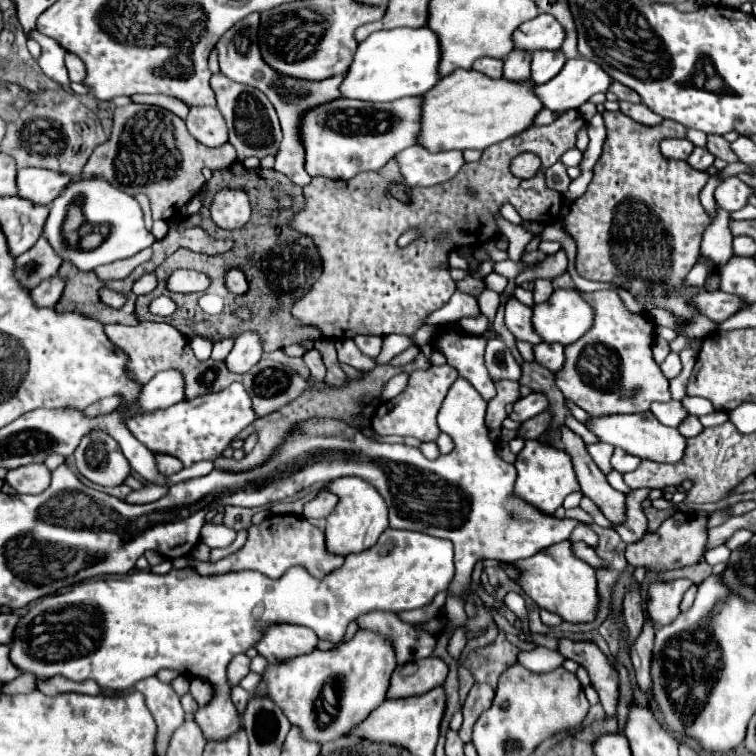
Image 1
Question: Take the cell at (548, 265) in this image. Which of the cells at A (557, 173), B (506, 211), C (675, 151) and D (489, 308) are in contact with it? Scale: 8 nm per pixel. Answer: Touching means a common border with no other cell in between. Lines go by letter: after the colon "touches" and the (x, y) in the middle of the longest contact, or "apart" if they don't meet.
A: apart
B: apart
C: apart
D: apart

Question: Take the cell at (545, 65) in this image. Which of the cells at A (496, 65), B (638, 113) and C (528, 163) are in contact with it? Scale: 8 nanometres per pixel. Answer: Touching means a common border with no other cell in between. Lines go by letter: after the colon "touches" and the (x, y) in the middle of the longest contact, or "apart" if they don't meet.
A: apart
B: apart
C: apart

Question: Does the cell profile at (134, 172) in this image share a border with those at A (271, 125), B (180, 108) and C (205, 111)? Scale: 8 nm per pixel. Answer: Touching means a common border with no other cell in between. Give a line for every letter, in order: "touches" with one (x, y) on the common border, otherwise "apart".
A: touches (235, 150)
B: touches (169, 110)
C: touches (198, 140)

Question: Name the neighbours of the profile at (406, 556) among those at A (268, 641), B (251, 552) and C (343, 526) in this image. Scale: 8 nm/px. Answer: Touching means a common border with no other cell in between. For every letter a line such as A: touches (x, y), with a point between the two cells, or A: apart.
A: touches (290, 623)
B: touches (262, 572)
C: touches (371, 547)

